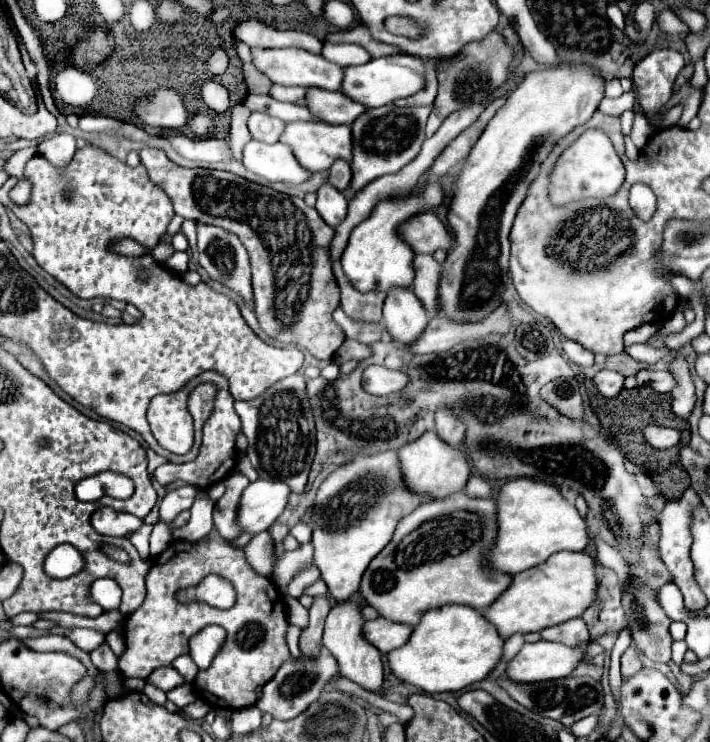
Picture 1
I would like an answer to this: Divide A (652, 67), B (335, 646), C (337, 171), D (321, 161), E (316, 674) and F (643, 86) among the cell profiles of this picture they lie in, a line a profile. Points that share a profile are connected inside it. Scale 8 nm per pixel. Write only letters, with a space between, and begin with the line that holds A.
A F
B
C
D
E

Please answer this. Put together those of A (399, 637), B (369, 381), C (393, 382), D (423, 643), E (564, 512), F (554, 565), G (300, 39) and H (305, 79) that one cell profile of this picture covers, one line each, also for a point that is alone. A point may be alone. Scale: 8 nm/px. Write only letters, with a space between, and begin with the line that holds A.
A
B C
D
E
F
G
H

